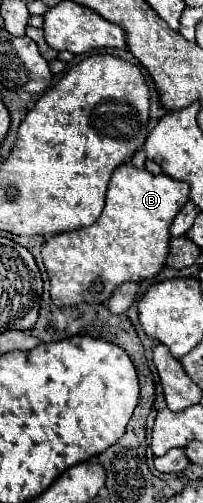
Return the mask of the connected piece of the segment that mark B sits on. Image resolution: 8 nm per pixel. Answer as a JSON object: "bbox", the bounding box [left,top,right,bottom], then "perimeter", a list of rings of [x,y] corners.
{"bbox":[41,164,187,304],"perimeter":[[[121,164],[107,186],[105,208],[99,220],[87,228],[55,234],[41,248],[53,304],[101,304],[109,300],[115,286],[153,278],[165,266],[171,240],[169,226],[187,200],[187,182],[173,180],[167,174],[153,176],[149,170]]]}

